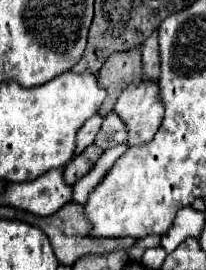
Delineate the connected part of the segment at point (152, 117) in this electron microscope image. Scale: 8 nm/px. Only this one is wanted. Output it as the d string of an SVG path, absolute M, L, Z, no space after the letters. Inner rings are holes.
M140 81L136 87L126 87L114 105L114 113L128 127L126 145L136 147L152 141L164 117L164 105L158 99L156 83Z

